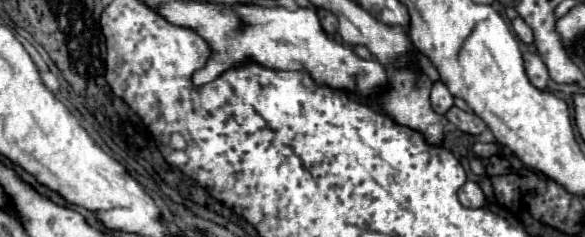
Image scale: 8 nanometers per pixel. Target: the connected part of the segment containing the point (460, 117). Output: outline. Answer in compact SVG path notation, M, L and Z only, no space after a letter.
M456 105L450 107L450 109L448 109L448 115L444 115L444 117L448 117L448 121L454 123L454 125L456 125L460 131L464 131L464 133L478 135L478 133L482 133L482 131L486 129L486 125L484 125L484 121L482 121L480 117L476 117L474 113L466 113L466 111L458 109Z

